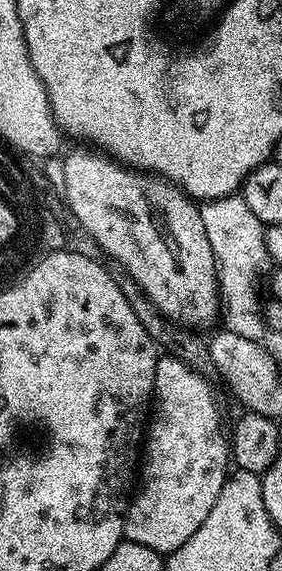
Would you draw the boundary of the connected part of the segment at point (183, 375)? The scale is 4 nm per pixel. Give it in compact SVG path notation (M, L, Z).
M170 355L160 356L155 368L153 408L150 410L149 424L141 442L141 484L130 498L127 522L123 525L123 536L126 540L170 555L185 544L189 535L193 535L193 531L197 531L197 527L205 523L209 511L213 511L213 503L217 503L217 495L221 495L221 487L229 476L229 433L225 425L223 429L223 417L209 386L211 385L208 380L195 374L177 358Z

